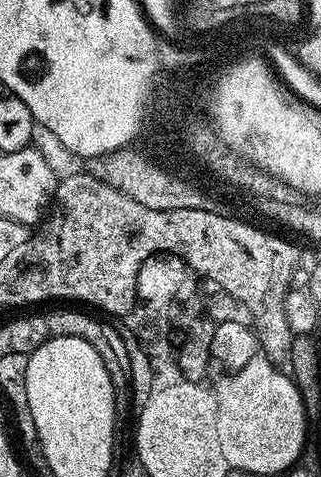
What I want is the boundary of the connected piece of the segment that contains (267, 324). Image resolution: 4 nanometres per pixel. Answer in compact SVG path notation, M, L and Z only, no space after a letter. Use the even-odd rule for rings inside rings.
M88 172L67 175L58 181L53 209L57 211L53 230L61 234L61 246L57 246L57 242L45 242L45 270L49 270L49 274L45 274L41 290L37 290L37 286L25 286L25 298L29 298L29 294L33 294L33 298L37 298L37 294L52 294L55 300L74 298L73 302L77 304L88 299L93 308L100 309L100 313L105 316L110 311L126 310L134 296L133 289L139 285L137 273L146 265L147 256L168 248L176 252L178 259L185 258L184 265L190 271L205 271L224 283L241 301L248 302L250 310L256 315L257 328L261 331L265 350L269 351L275 369L284 372L291 370L291 346L295 336L285 323L283 300L291 288L292 282L289 281L297 270L297 250L288 242L288 237L280 233L268 234L249 222L228 218L225 212L195 211L193 208L178 208L174 211L145 208Z

